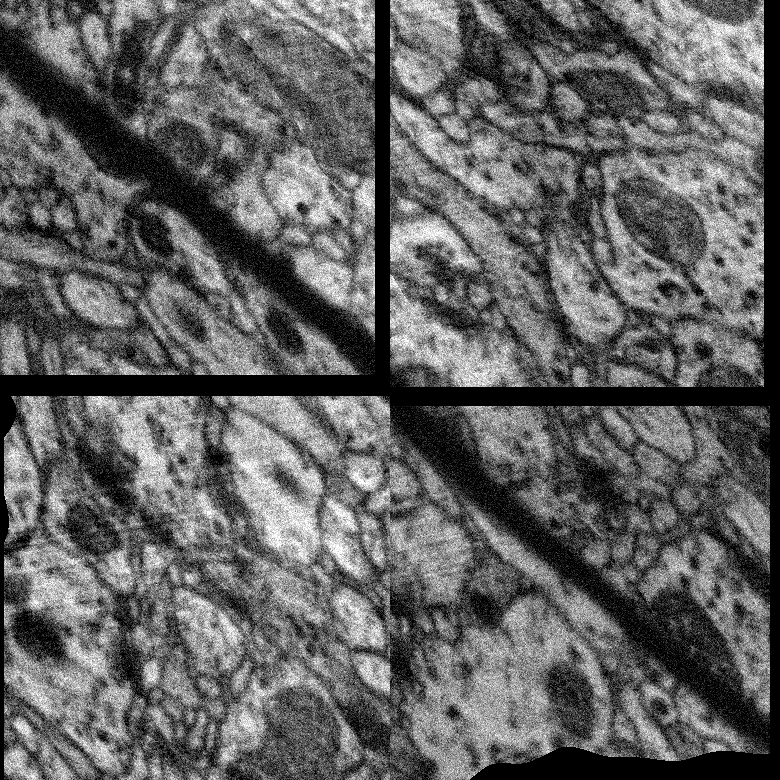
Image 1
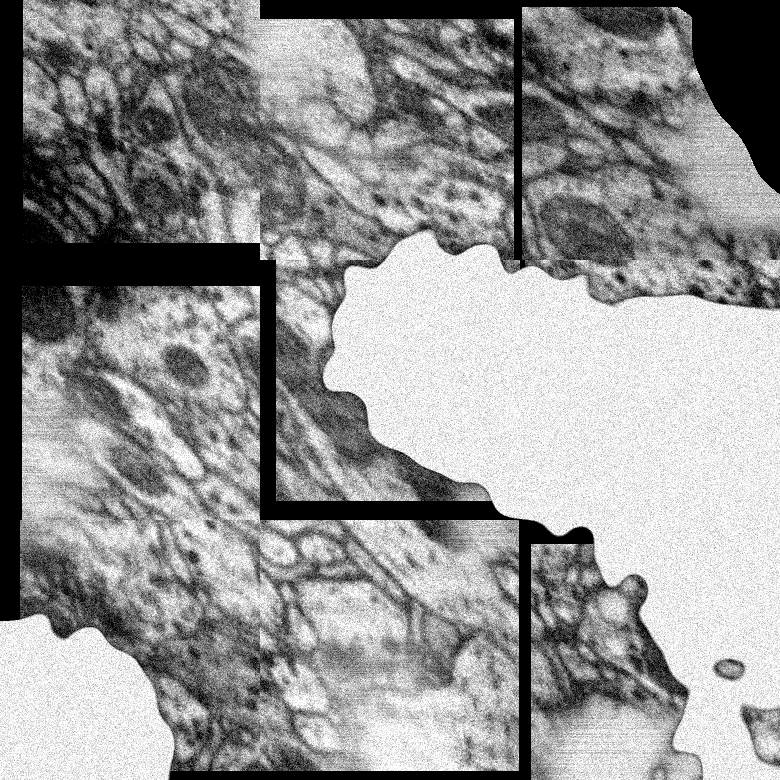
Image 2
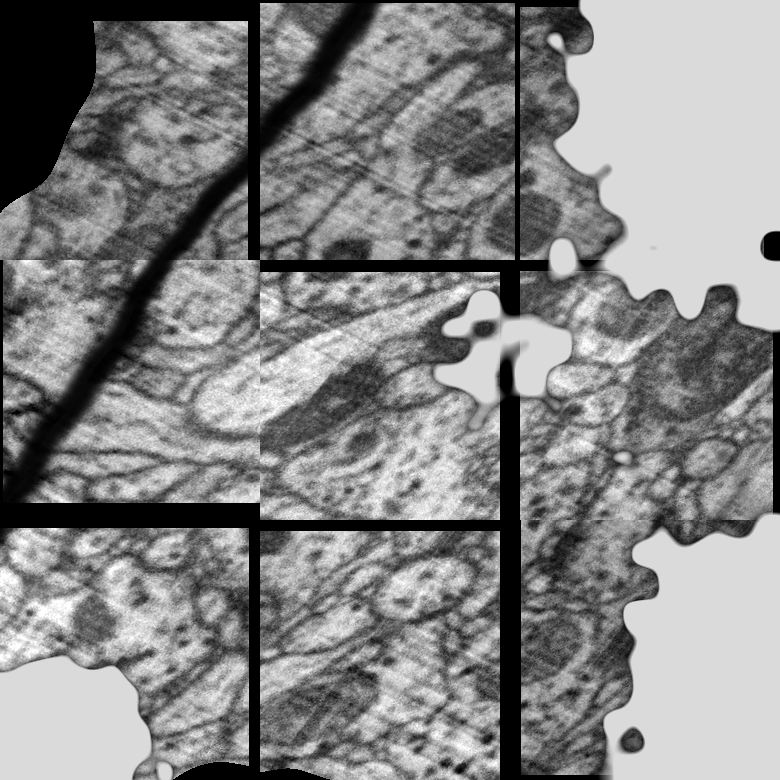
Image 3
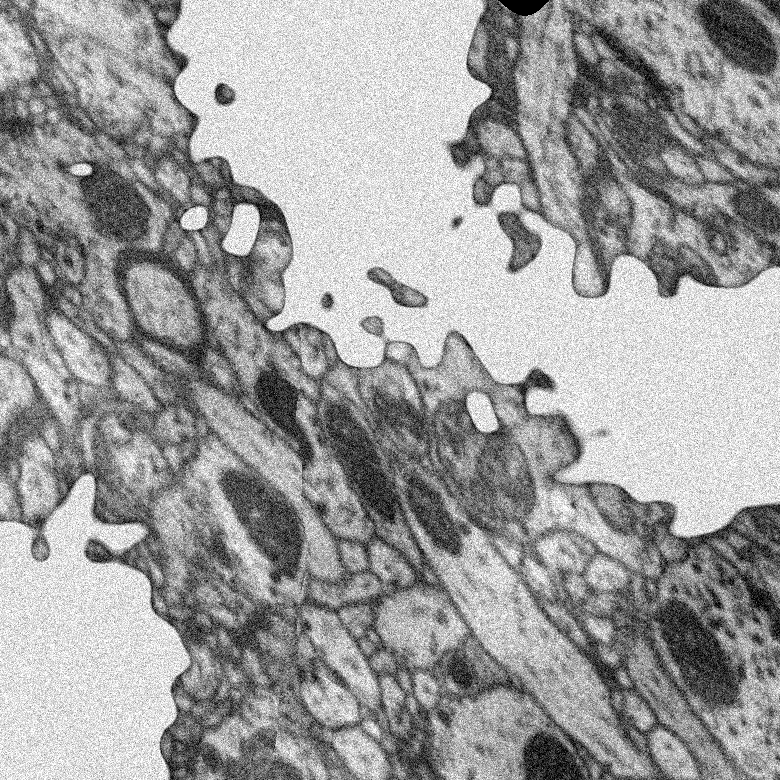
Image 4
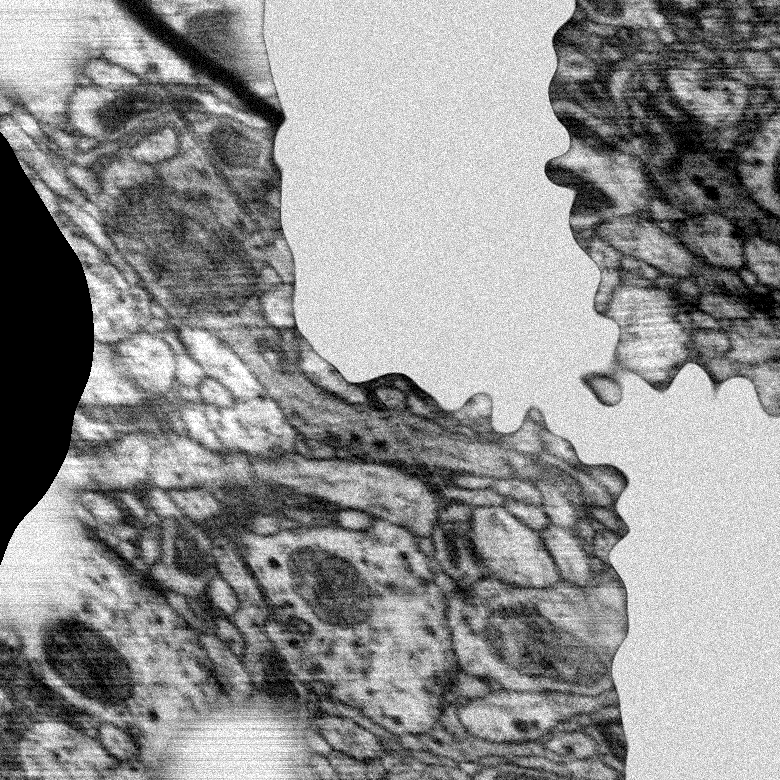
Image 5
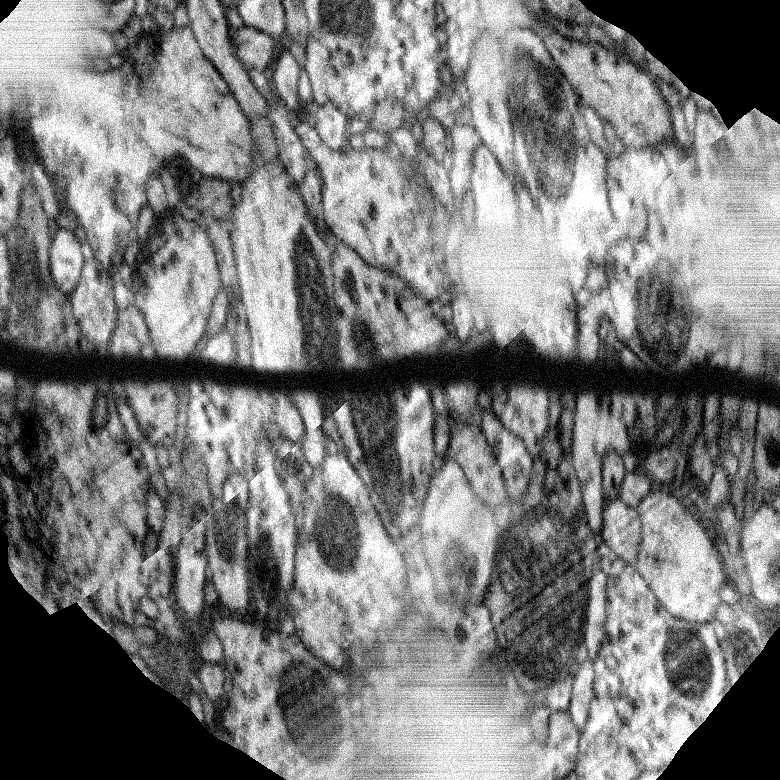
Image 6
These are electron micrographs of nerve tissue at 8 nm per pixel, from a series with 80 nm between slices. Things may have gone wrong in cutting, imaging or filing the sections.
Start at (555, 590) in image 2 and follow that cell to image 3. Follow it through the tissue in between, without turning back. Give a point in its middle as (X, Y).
(168, 551)

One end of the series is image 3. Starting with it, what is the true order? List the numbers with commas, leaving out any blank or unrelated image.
3, 6, 2, 1, 5, 4

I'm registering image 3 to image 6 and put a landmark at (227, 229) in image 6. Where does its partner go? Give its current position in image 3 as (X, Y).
(197, 371)

